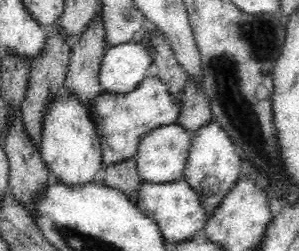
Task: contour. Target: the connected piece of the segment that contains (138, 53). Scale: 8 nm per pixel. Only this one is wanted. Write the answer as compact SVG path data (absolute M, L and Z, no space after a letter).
M141 43L111 45L104 52L97 77L105 93L117 95L131 92L140 83L153 63L152 52Z

